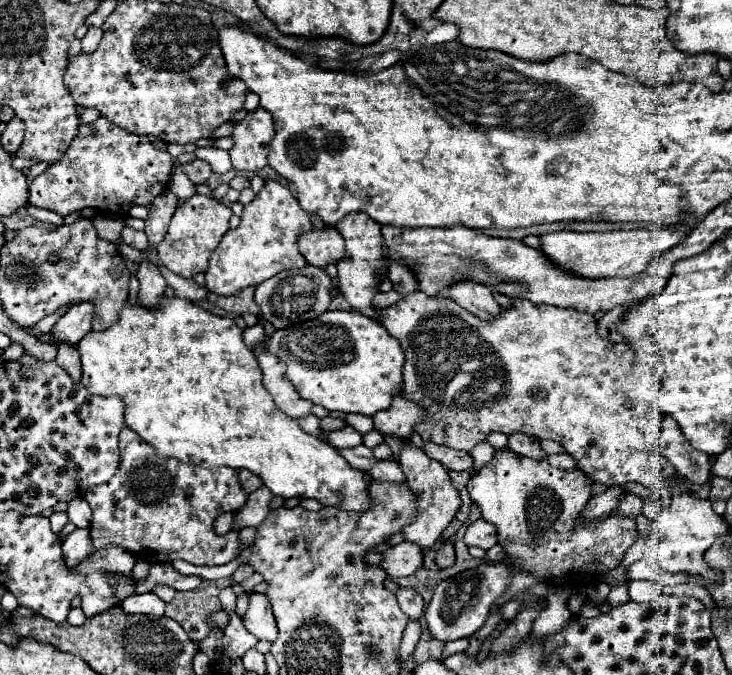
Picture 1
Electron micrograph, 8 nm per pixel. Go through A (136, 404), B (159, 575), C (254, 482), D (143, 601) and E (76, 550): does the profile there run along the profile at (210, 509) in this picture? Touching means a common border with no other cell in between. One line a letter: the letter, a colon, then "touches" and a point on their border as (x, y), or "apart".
A: touches (174, 456)
B: touches (161, 562)
C: touches (240, 483)
D: apart
E: touches (92, 539)

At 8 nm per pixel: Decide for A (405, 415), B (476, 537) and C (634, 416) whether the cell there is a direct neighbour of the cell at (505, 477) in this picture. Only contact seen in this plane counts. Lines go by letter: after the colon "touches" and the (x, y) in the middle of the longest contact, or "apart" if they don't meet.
A: apart
B: touches (494, 526)
C: touches (584, 472)

